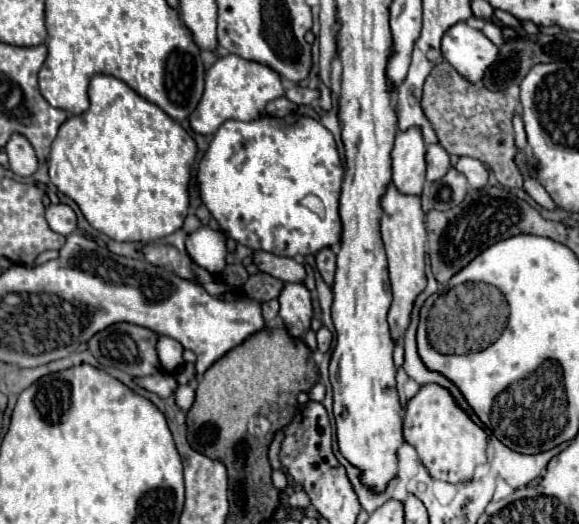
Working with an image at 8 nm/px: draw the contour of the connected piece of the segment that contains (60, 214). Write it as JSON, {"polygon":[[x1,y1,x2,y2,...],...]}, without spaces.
{"polygon":[[51,204,45,212,45,218,47,218,49,228,57,234,67,236,77,230,77,216,67,204,57,204,57,206]]}

